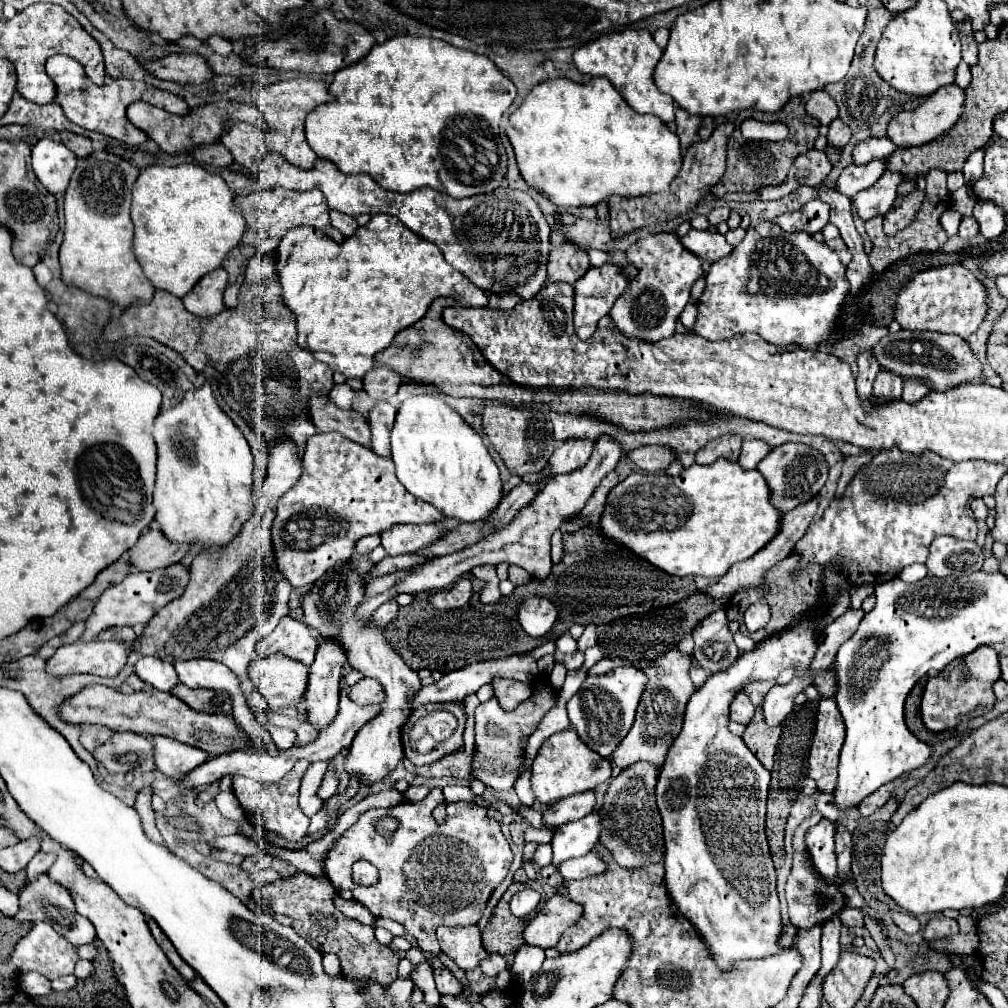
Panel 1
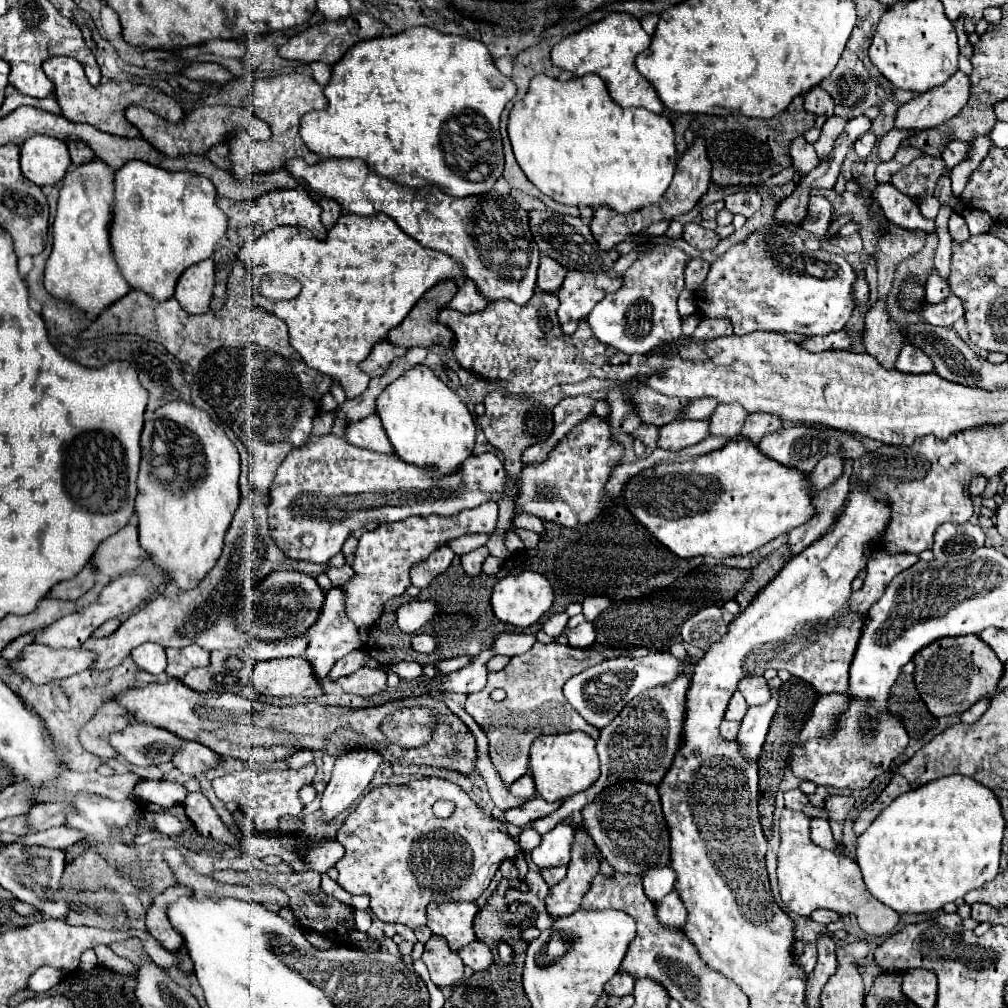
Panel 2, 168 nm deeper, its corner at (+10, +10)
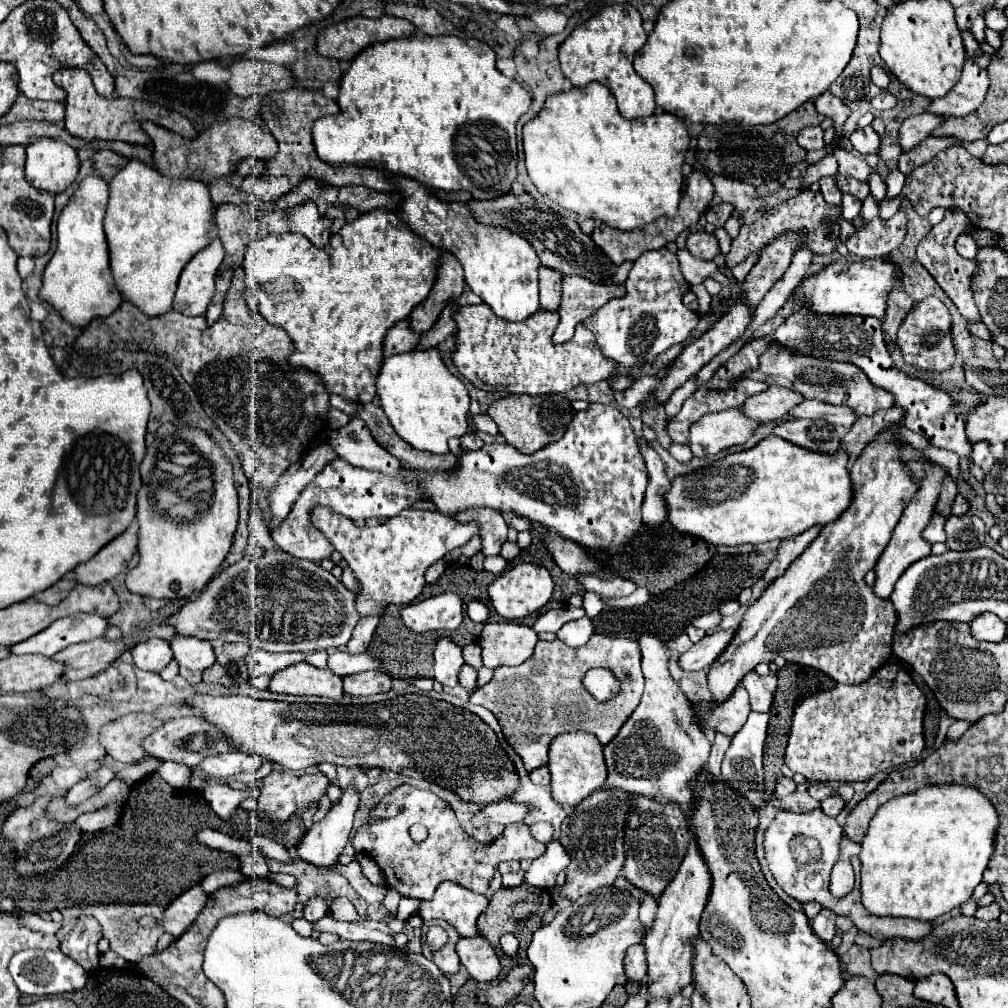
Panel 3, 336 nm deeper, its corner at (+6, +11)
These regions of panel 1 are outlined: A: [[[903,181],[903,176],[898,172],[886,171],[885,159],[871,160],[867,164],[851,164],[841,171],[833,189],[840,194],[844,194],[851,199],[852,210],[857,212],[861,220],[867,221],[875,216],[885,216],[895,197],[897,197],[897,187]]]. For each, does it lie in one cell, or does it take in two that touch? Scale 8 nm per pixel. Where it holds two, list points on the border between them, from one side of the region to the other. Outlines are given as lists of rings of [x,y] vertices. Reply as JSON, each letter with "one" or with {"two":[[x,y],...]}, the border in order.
{"A":{"two":[[886,171],[873,183],[849,198]]}}

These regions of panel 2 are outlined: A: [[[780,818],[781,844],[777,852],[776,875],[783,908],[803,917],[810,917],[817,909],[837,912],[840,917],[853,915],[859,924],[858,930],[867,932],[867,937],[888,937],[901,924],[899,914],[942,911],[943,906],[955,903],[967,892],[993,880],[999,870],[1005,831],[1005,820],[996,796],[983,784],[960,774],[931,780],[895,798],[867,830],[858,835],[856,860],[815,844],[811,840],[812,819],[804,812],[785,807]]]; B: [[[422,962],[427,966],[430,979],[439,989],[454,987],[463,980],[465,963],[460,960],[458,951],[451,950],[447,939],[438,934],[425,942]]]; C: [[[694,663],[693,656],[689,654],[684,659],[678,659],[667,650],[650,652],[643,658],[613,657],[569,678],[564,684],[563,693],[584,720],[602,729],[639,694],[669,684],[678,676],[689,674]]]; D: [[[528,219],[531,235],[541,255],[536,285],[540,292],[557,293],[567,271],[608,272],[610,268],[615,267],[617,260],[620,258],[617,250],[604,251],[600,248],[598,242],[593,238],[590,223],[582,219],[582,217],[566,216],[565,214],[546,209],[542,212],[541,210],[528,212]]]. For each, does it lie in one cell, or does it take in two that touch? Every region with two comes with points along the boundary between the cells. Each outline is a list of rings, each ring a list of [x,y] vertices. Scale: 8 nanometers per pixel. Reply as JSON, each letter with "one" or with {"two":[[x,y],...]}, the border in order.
{"A":{"two":[[856,860],[863,887],[866,891],[898,914]]},"B":"one","C":"one","D":{"two":[[541,256],[551,257],[567,270]]}}

